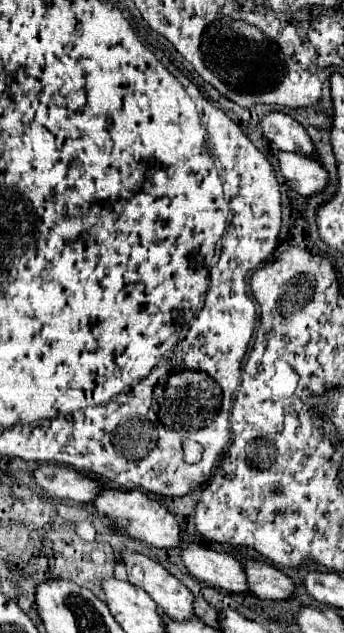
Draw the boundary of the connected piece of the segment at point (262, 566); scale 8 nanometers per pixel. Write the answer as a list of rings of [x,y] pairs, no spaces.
[[[246,558],[242,562],[244,566],[244,574],[246,574],[246,584],[250,588],[250,592],[254,592],[258,598],[288,598],[294,592],[294,582],[280,572],[278,568],[274,568],[268,562],[262,560],[254,560],[254,558]]]

